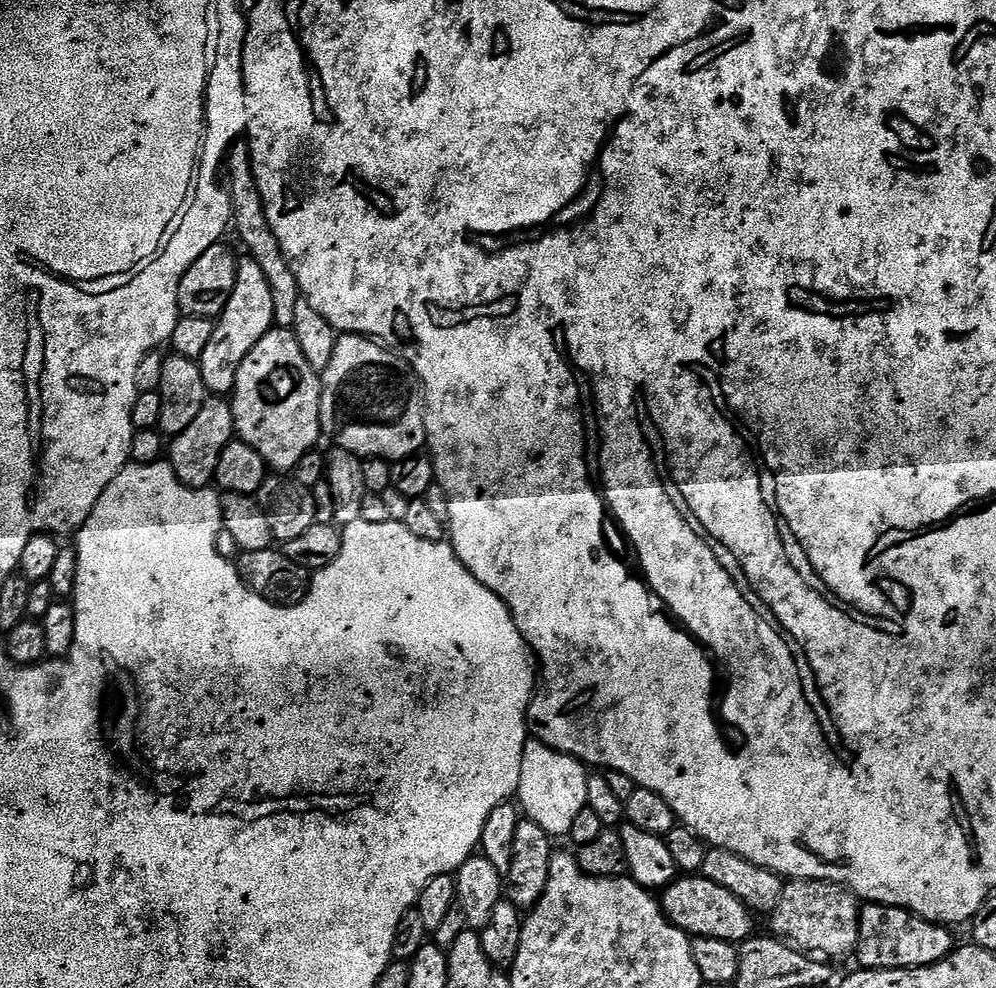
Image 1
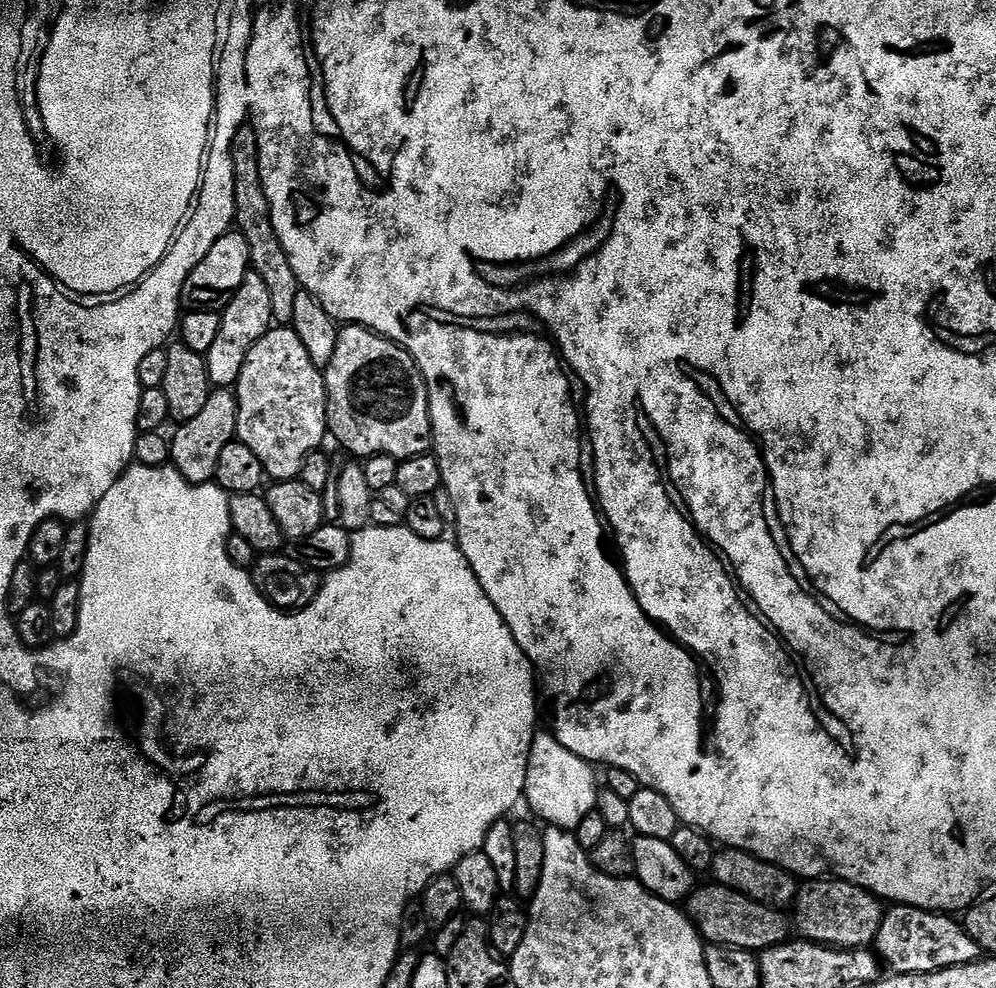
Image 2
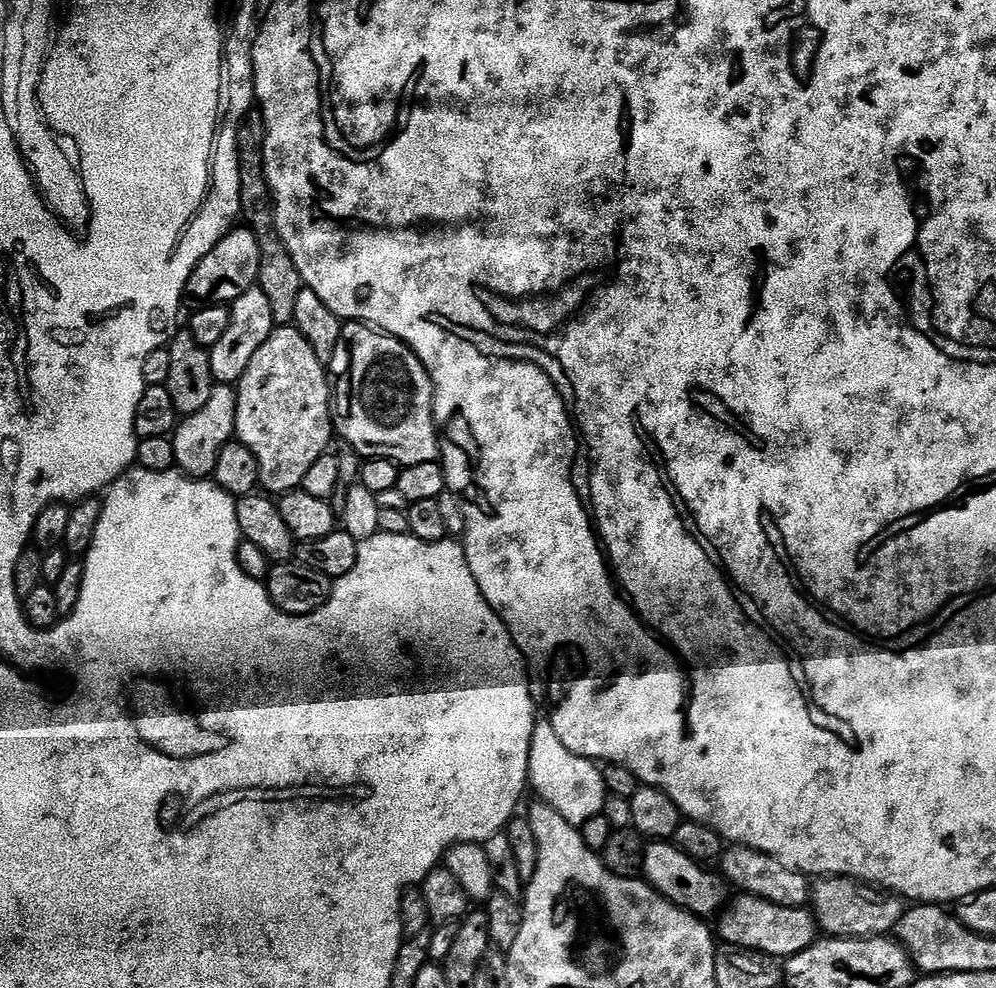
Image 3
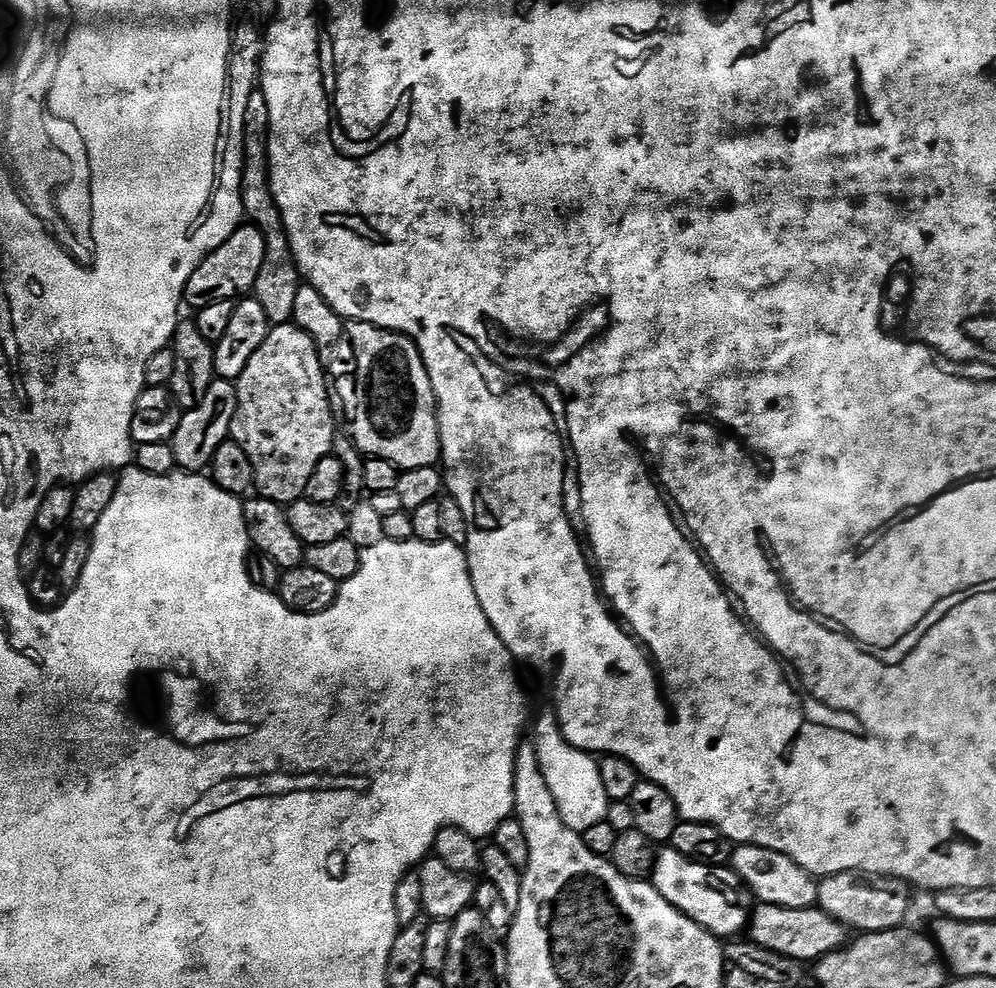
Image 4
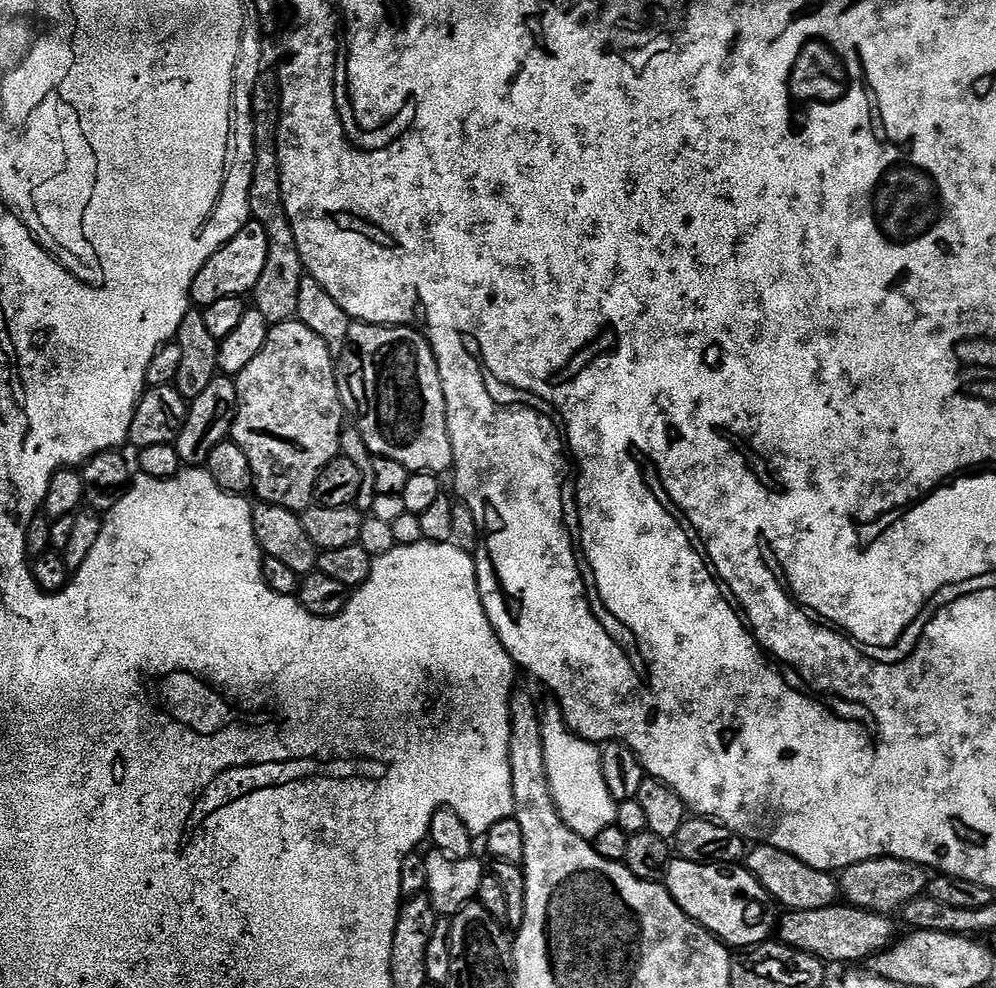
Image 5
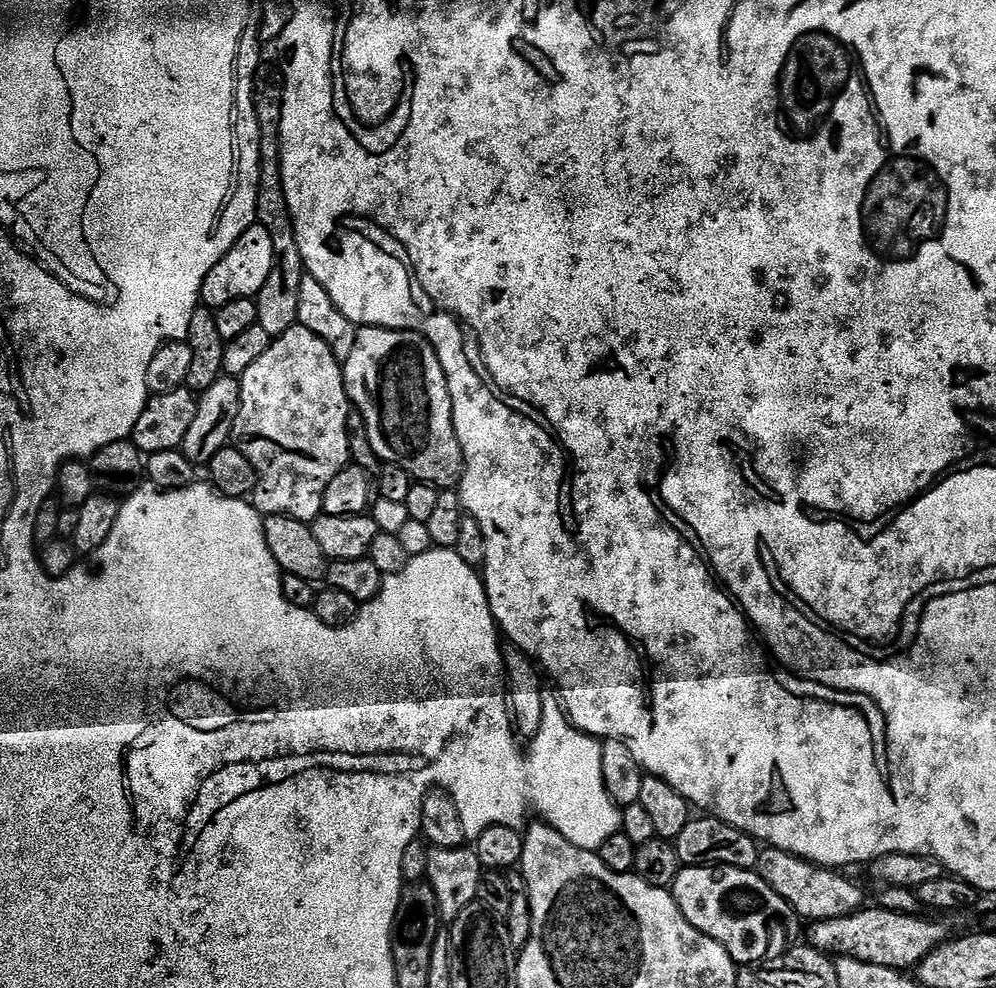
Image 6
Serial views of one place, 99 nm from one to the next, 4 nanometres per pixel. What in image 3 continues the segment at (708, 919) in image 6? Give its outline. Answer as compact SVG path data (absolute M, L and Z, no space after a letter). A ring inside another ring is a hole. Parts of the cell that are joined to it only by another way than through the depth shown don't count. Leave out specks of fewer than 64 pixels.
M652 842L645 847L643 879L655 892L684 909L685 912L692 913L693 916L715 917L729 899L729 889L726 887L723 875L713 872L703 864L694 863L688 855L676 847L675 843Z

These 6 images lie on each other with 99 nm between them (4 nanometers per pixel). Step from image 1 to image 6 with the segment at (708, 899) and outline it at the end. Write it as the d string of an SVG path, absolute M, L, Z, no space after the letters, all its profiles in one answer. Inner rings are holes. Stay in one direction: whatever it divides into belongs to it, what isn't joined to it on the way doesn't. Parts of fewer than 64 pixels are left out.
M865 906L859 912L842 918L811 921L807 925L807 943L818 951L836 958L849 956L858 958L858 962L870 962L874 966L910 970L950 936L947 926L942 921L923 920L922 916L907 916L879 906Z

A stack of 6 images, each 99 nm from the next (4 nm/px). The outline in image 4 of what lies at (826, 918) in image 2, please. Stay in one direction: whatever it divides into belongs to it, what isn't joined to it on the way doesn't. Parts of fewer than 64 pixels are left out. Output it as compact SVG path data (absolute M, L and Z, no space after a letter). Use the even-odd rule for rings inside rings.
M843 872L833 876L825 876L820 880L820 898L818 907L830 918L842 922L844 927L856 934L866 932L881 932L891 928L901 927L912 908L913 889L905 880L895 880L893 876L875 876L869 872Z

